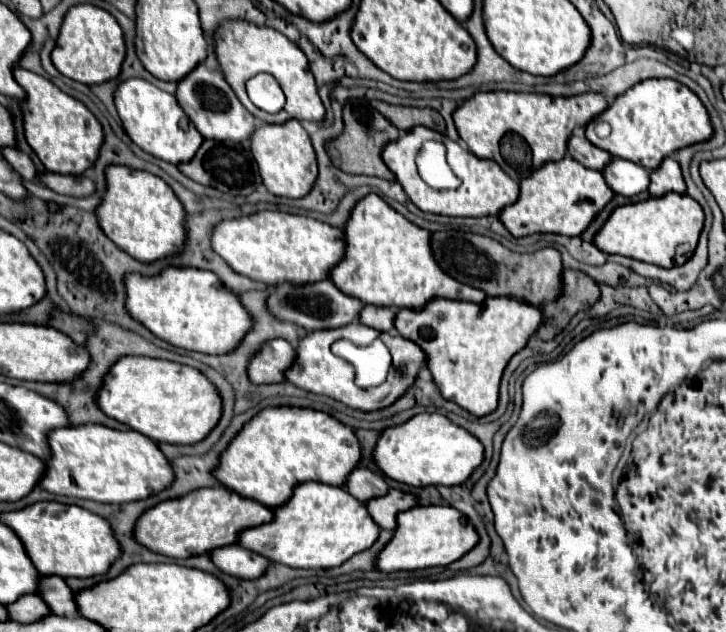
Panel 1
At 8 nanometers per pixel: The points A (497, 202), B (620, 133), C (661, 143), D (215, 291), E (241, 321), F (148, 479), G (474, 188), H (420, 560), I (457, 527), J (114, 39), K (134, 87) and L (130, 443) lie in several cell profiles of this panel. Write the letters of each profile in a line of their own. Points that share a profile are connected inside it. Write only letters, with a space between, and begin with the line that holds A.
A G
B C
D E
F L
H I
J
K

